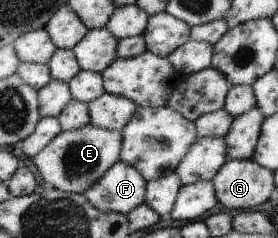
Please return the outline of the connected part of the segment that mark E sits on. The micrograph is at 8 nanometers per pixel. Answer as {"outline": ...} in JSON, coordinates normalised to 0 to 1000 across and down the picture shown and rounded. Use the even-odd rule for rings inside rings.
{"outline":[[[327,517],[313,534],[230,546],[176,618],[126,668],[133,710],[169,777],[241,811],[309,815],[327,803],[442,668],[442,559]]]}

